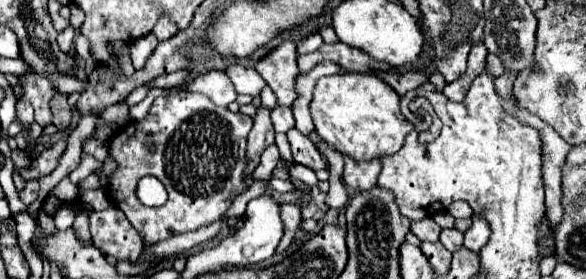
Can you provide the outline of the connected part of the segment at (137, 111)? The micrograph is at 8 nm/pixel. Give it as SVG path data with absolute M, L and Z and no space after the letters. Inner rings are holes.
M150 90L143 101L130 108L130 116L132 120L143 120L146 117L146 114L148 114L148 110L150 109L153 100L159 96L167 96L170 92L176 92L176 90Z

